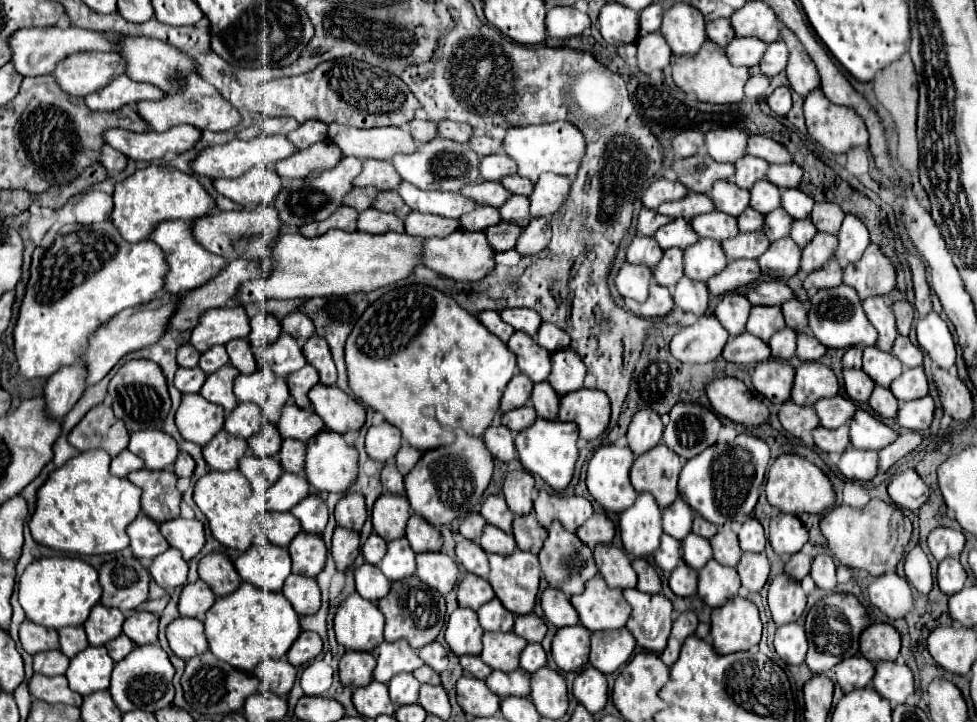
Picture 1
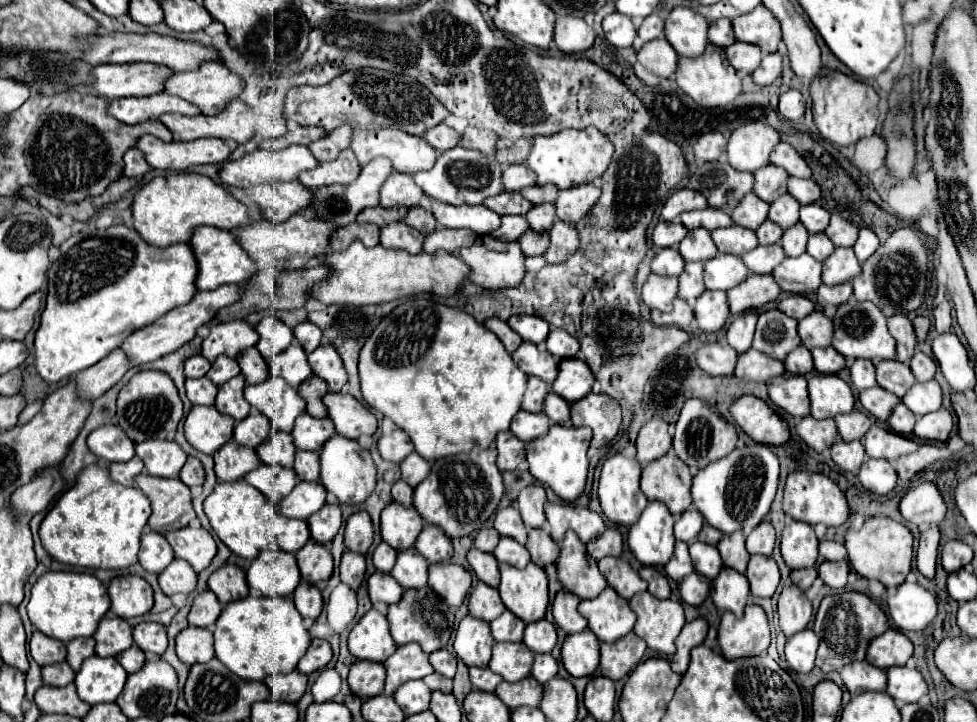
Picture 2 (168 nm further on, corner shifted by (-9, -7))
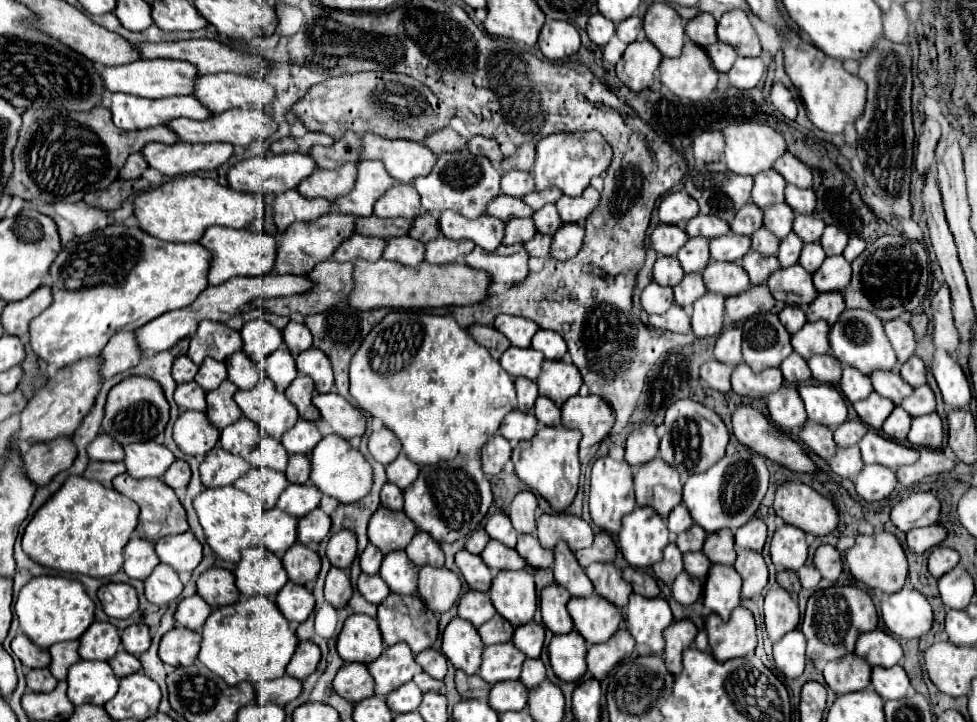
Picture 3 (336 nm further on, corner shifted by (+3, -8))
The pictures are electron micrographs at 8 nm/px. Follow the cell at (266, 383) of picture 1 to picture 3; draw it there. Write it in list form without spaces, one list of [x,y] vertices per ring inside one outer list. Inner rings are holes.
[[[262,377],[260,383],[250,391],[236,391],[234,401],[242,409],[242,415],[252,419],[264,435],[280,441],[280,437],[292,429],[298,421],[296,407],[286,399],[284,393],[278,393],[268,377]]]

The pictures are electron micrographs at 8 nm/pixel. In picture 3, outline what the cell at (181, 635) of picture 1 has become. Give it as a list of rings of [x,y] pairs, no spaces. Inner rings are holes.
[[[174,627],[168,631],[162,641],[158,655],[166,665],[172,667],[188,667],[194,665],[202,637],[186,627]]]

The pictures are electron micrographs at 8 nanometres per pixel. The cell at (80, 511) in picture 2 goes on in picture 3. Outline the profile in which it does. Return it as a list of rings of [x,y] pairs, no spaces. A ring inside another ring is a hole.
[[[74,475],[36,511],[24,531],[22,549],[42,567],[110,577],[122,569],[122,549],[138,525],[138,513],[138,505],[116,489],[106,489],[96,481]]]

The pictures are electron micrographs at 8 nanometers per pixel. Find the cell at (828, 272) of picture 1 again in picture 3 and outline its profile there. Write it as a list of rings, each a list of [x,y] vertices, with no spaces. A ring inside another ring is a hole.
[[[828,291],[828,293],[820,293],[816,297],[816,301],[812,305],[808,305],[806,317],[808,317],[808,321],[824,319],[824,321],[832,323],[832,321],[836,321],[836,317],[840,317],[840,313],[844,309],[846,309],[846,305],[844,305],[842,293]]]

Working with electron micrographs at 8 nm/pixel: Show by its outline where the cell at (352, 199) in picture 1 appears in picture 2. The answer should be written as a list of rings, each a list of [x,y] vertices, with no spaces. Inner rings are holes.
[[[376,206],[376,208],[366,208],[364,212],[360,212],[360,216],[356,220],[358,222],[374,222],[378,226],[386,226],[390,222],[402,220],[406,216],[406,212],[408,212],[408,208],[404,208],[404,206],[396,206],[396,208]]]

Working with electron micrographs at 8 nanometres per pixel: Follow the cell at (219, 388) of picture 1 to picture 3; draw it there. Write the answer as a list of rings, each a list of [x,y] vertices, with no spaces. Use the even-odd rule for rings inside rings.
[[[228,379],[214,391],[210,391],[206,395],[208,401],[208,409],[206,409],[206,417],[208,421],[216,427],[216,429],[224,429],[226,425],[232,425],[234,421],[240,419],[240,407],[234,403],[234,393],[236,393],[236,385],[232,385]]]

